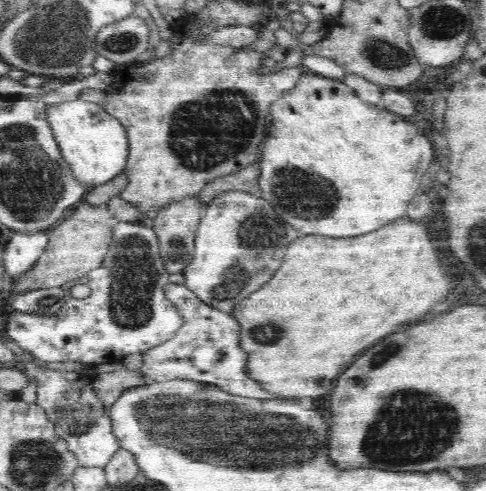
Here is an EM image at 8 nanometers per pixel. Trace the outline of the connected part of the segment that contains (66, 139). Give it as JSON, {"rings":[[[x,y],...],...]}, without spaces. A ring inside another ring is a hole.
{"rings":[[[76,98],[48,105],[46,117],[63,158],[77,181],[97,186],[121,174],[127,164],[128,136],[126,128],[103,107]]]}

